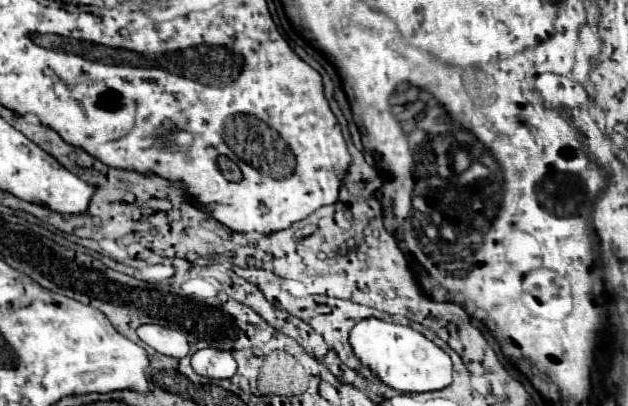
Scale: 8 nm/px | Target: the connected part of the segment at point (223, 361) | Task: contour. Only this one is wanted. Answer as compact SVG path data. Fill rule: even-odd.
M198 350L192 354L190 364L196 374L210 380L224 380L236 374L236 360L220 350Z

